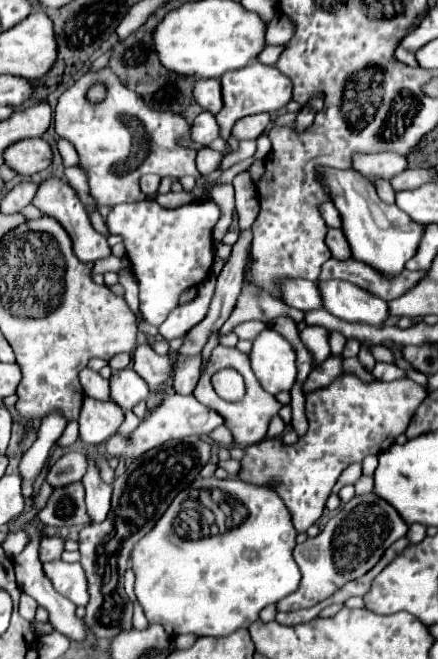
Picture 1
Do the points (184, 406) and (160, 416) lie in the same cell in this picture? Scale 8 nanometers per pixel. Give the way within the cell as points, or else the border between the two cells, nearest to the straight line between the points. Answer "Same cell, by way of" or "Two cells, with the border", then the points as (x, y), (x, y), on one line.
Same cell, by way of (172, 416)

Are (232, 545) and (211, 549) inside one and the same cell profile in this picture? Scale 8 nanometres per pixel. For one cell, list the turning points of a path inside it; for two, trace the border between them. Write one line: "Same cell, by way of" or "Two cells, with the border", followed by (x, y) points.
Same cell, by way of (221, 551)

